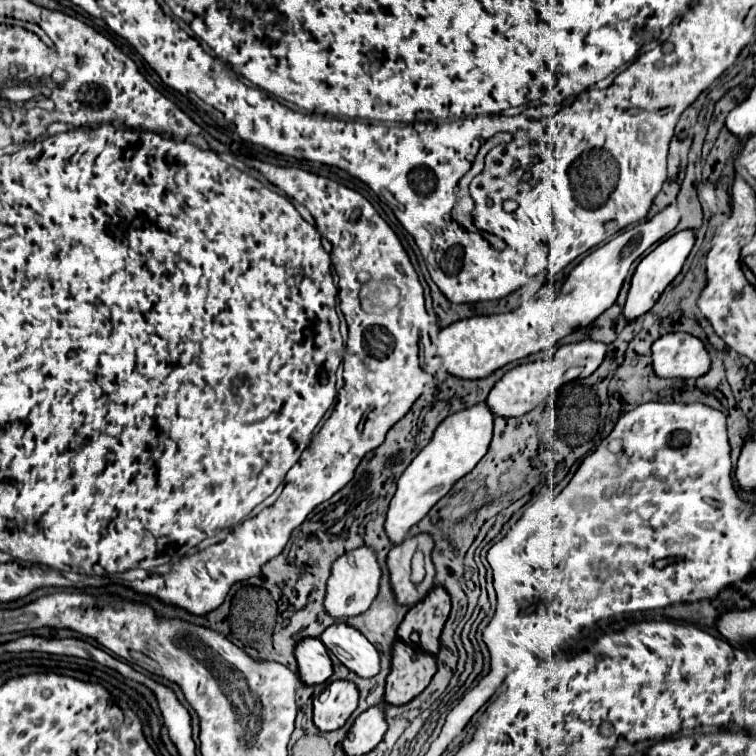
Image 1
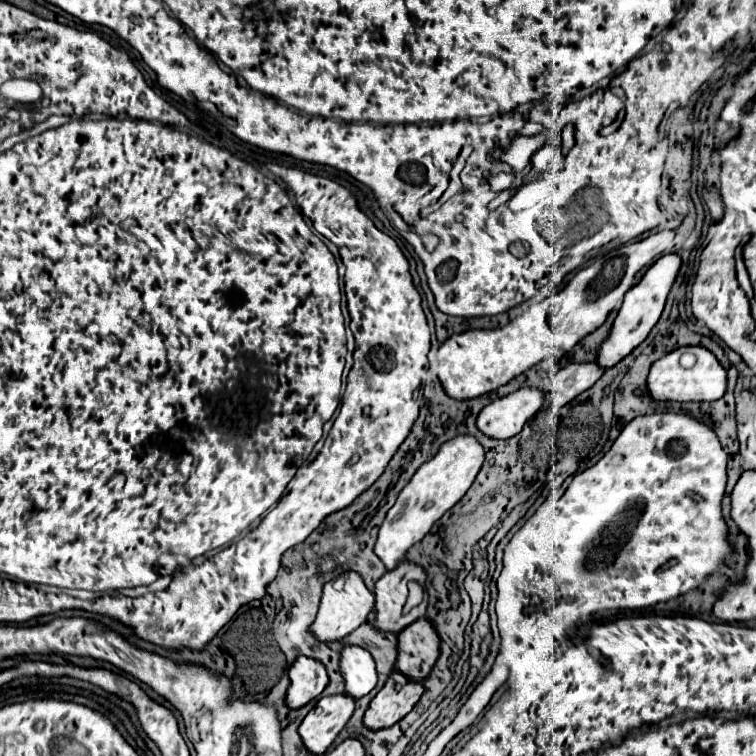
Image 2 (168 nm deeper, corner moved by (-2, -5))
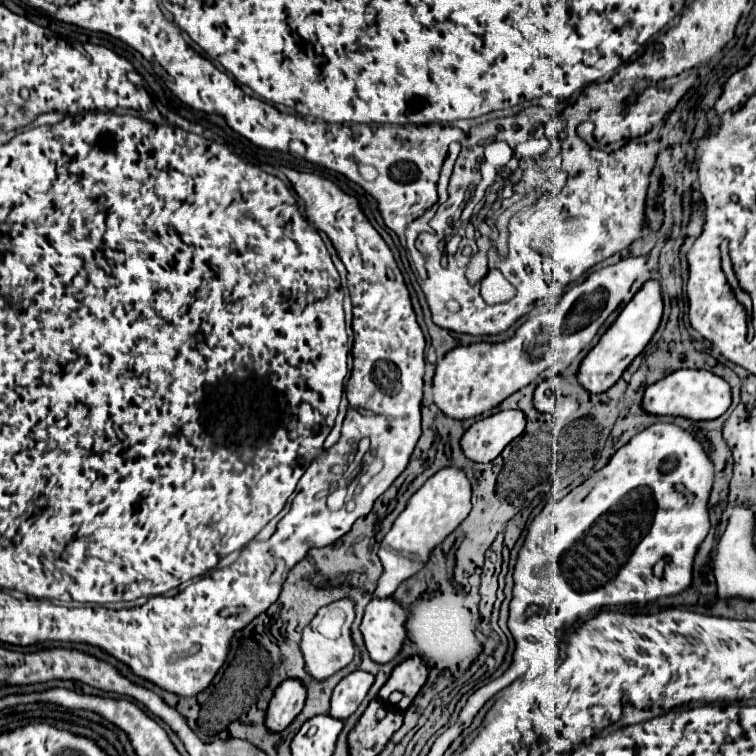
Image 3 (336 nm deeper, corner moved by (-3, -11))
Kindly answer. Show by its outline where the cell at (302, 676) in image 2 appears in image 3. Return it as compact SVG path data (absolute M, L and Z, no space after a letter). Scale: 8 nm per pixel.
M296 679L284 681L270 699L266 711L266 729L272 733L284 731L302 711L304 701L306 701L306 689L302 687L302 683Z

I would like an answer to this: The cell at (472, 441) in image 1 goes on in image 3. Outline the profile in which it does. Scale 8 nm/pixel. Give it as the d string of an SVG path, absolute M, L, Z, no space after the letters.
M454 467L440 469L436 475L432 475L408 501L406 509L398 515L392 529L382 541L382 547L378 551L380 561L384 565L384 573L378 579L378 587L372 597L386 599L390 597L396 587L416 575L422 565L430 559L432 551L468 517L470 513L470 481L468 477Z

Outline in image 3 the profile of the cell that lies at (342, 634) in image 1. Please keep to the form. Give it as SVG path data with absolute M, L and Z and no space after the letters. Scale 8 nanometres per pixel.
M354 671L348 677L344 677L332 693L328 715L340 721L346 721L364 701L372 683L374 683L374 675L366 671Z

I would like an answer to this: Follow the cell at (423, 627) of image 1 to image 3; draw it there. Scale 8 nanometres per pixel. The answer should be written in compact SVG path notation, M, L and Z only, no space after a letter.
M410 657L410 659L406 659L404 663L400 663L400 665L392 671L390 679L388 679L388 681L384 683L384 687L380 689L378 699L380 699L380 701L386 701L390 693L400 691L400 693L404 693L404 697L402 697L402 701L396 705L396 709L398 709L398 711L406 711L408 705L412 703L412 699L418 695L418 691L420 691L422 685L426 683L426 673L428 673L428 669L424 667L424 663L422 663L420 657Z

